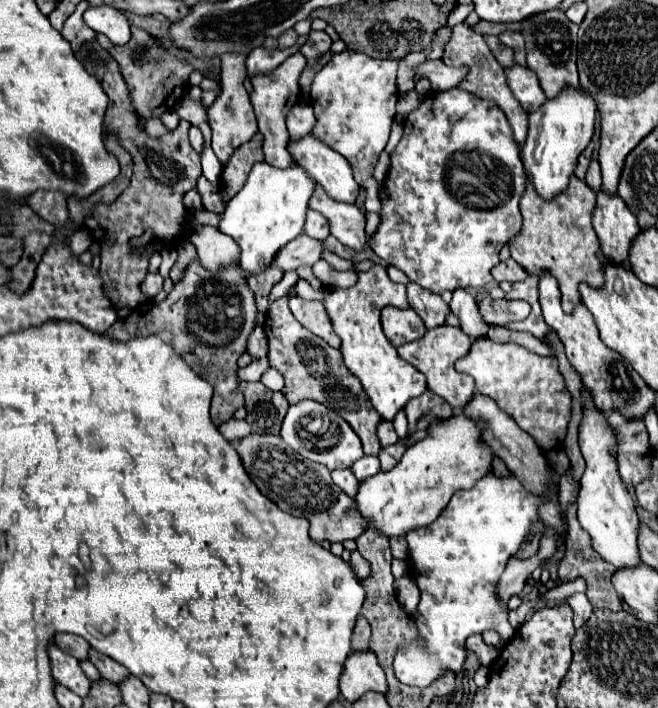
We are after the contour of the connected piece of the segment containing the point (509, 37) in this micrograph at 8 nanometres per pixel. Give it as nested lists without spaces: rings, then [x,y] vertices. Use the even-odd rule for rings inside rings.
[[[505,30],[499,34],[499,40],[509,46],[513,50],[513,56],[515,56],[515,62],[525,66],[525,42],[523,42],[523,36],[519,32],[511,32],[511,30]]]

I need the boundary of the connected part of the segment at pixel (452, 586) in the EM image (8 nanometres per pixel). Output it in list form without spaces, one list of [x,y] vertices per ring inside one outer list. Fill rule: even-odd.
[[[487,472],[481,480],[477,480],[473,488],[457,490],[457,494],[451,496],[449,504],[445,506],[445,510],[441,510],[439,518],[431,526],[411,530],[405,536],[409,546],[409,562],[413,566],[413,578],[421,590],[421,602],[415,624],[421,636],[425,638],[425,650],[419,650],[419,644],[399,648],[393,662],[397,680],[421,688],[429,686],[445,670],[459,672],[463,668],[467,654],[465,640],[471,634],[483,634],[485,630],[495,630],[505,642],[515,634],[515,628],[507,618],[509,608],[505,602],[501,602],[497,594],[497,584],[501,574],[505,572],[507,560],[515,556],[533,524],[541,520],[537,504],[541,504],[541,500],[537,500],[537,496],[533,496],[531,492],[525,492],[525,486],[517,480],[517,476],[513,474],[495,476],[493,472]]]

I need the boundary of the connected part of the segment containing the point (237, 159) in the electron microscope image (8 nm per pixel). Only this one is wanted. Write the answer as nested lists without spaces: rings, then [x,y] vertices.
[[[257,132],[249,142],[245,142],[241,148],[237,148],[237,152],[229,158],[229,162],[221,174],[221,186],[223,186],[225,200],[229,200],[233,194],[237,194],[243,188],[251,166],[255,162],[263,160],[261,148],[263,148],[263,136],[261,136],[261,132]]]

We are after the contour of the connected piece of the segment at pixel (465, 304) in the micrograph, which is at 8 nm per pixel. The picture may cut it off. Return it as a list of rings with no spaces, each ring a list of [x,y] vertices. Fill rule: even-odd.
[[[455,290],[449,308],[459,318],[461,330],[467,336],[471,336],[471,338],[487,336],[489,326],[485,324],[485,320],[481,320],[481,312],[477,308],[477,300],[473,294],[469,294],[467,290]]]

